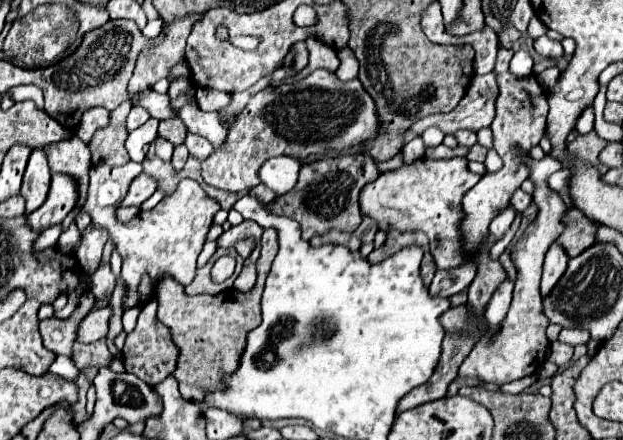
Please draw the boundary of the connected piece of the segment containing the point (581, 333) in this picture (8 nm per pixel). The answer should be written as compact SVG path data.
M561 329L559 339L561 343L569 343L569 345L579 345L579 343L587 343L590 334L585 329Z

